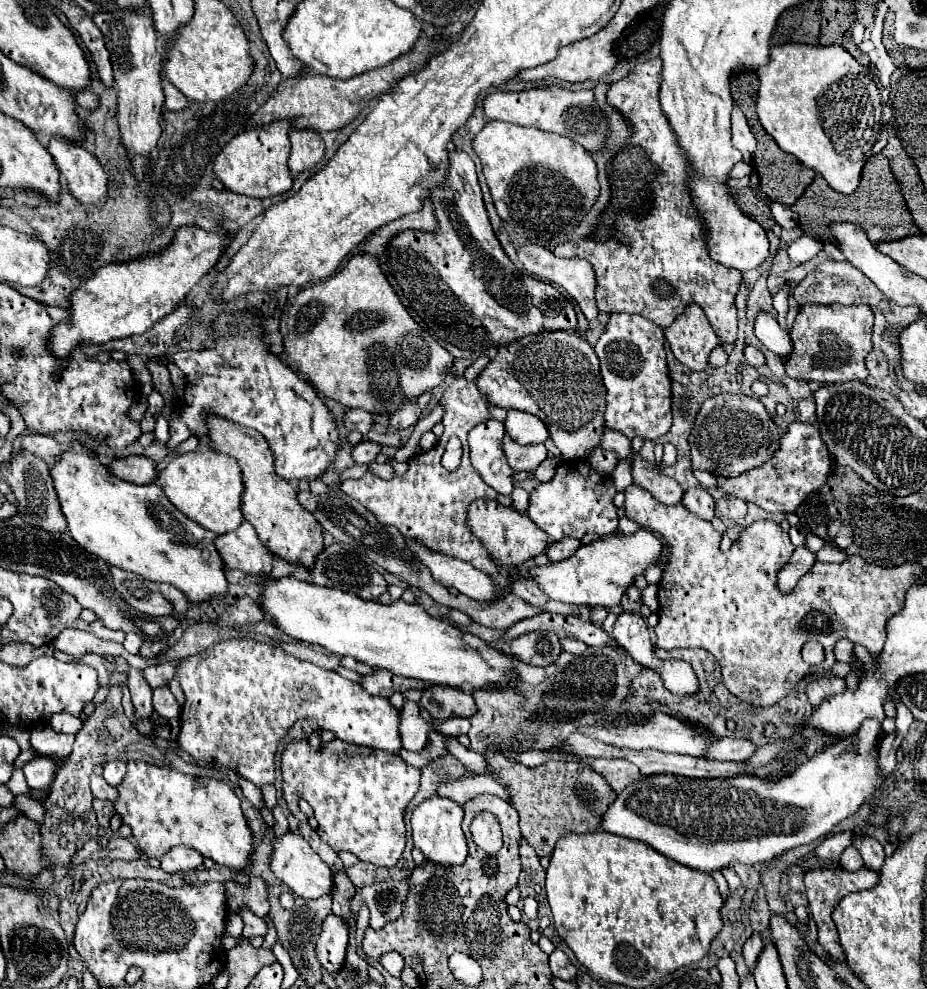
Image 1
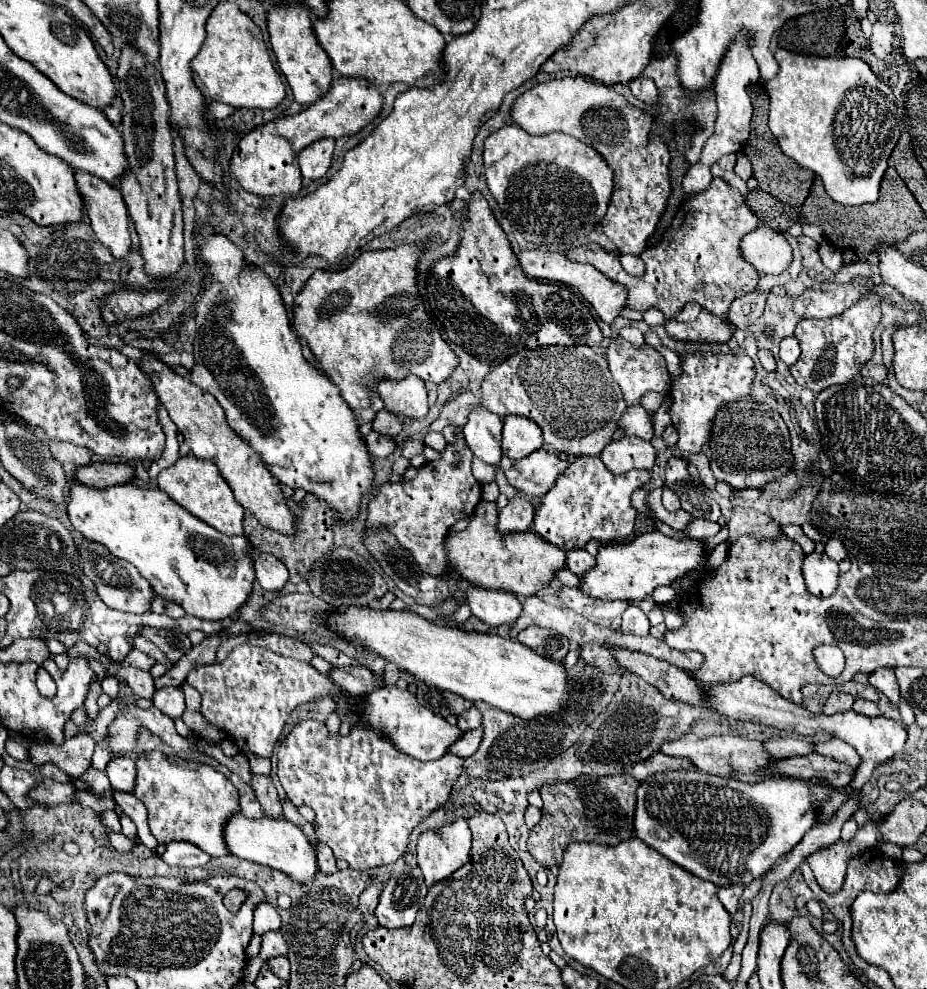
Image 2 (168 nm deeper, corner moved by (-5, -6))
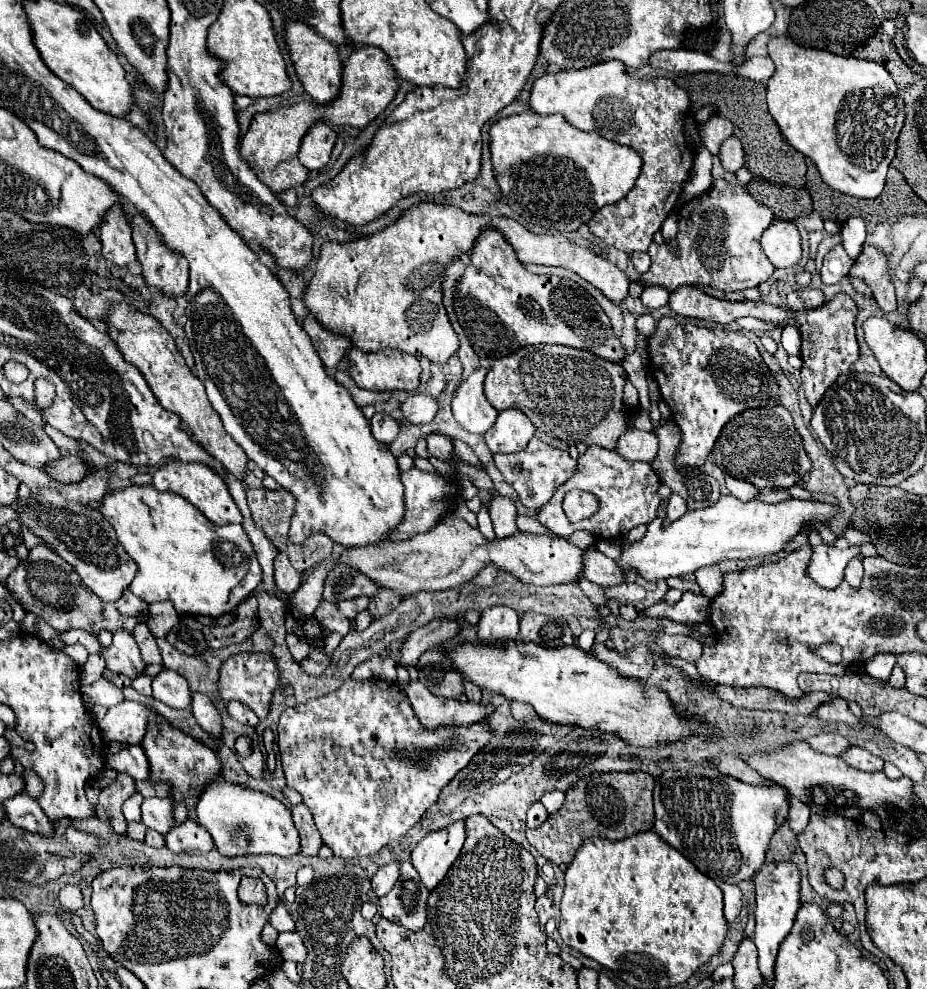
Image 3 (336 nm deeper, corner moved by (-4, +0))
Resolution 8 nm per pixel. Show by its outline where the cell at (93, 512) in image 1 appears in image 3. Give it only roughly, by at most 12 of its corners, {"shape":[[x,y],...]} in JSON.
{"shape":[[106,493],[130,591],[220,617],[262,581],[240,525],[176,493]]}

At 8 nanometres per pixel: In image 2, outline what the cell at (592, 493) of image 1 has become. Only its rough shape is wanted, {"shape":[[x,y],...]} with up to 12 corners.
{"shape":[[577,457],[541,499],[533,531],[563,551],[633,533],[631,493],[613,475]]}

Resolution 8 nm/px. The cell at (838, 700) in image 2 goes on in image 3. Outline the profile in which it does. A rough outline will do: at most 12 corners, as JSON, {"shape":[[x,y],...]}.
{"shape":[[840,697],[816,709],[822,721],[858,725],[860,719]]}

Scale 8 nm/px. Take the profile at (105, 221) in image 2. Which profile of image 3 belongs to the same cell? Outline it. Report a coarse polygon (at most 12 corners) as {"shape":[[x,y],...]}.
{"shape":[[120,205],[100,225],[102,255],[118,267],[136,261]]}

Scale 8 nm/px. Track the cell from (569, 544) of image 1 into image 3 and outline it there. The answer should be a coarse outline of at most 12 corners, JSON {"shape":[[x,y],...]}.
{"shape":[[586,549],[584,577],[600,587],[624,583],[620,567]]}

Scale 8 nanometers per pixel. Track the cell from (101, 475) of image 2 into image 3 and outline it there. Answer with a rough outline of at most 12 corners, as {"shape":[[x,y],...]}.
{"shape":[[66,455],[44,465],[60,483],[84,479],[88,467],[76,455]]}

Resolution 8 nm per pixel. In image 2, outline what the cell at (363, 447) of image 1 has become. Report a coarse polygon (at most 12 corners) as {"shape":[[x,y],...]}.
{"shape":[[371,431],[365,445],[371,457],[395,451],[395,439]]}

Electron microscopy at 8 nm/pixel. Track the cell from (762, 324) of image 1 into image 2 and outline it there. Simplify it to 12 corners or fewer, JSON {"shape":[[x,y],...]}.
{"shape":[[783,337],[779,357],[785,365],[799,359],[799,343],[795,337]]}

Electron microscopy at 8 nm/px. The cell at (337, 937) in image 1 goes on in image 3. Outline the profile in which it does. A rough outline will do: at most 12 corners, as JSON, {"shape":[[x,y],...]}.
{"shape":[[398,859],[382,865],[372,877],[378,897],[384,897],[400,877]]}

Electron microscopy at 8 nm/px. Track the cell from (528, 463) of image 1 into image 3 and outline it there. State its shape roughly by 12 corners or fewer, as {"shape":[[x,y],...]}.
{"shape":[[536,437],[494,463],[520,503],[540,511],[576,473],[566,449]]}

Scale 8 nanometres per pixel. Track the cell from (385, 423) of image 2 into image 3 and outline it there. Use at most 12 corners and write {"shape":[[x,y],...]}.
{"shape":[[414,393],[402,403],[410,423],[430,423],[436,399]]}

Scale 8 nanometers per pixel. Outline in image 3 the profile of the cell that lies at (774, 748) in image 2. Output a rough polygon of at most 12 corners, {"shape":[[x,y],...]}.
{"shape":[[838,733],[810,737],[808,743],[826,755],[840,755],[852,743]]}

